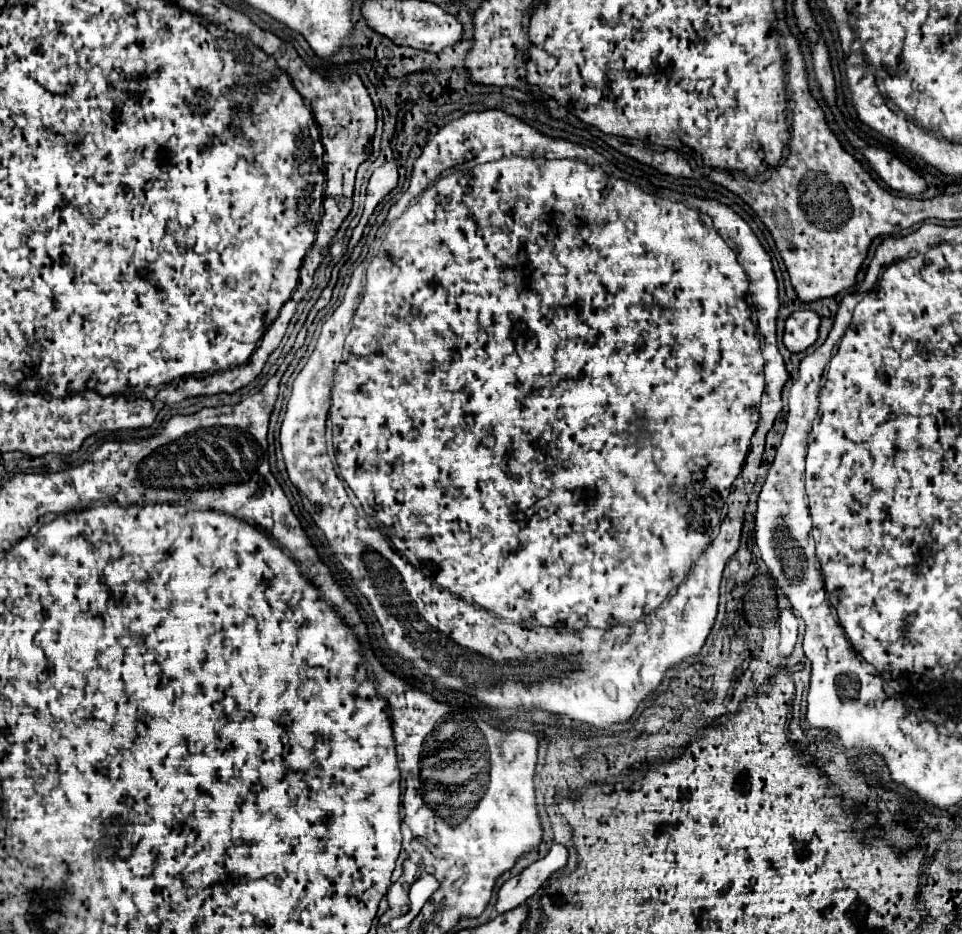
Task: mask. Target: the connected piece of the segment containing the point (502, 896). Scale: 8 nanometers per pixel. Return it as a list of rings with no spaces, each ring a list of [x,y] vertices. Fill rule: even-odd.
[[[553,844],[549,854],[535,864],[531,864],[527,870],[523,870],[519,876],[507,880],[499,894],[497,894],[497,914],[503,914],[507,910],[513,910],[521,904],[525,904],[527,898],[531,898],[541,884],[559,868],[567,864],[567,848],[561,844]]]

